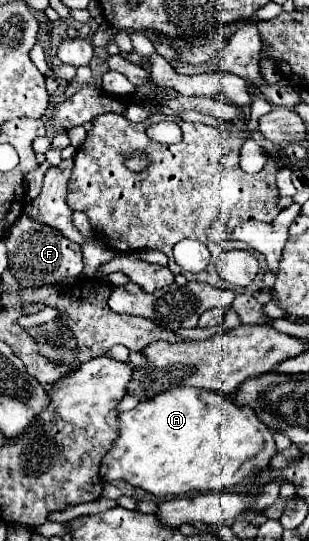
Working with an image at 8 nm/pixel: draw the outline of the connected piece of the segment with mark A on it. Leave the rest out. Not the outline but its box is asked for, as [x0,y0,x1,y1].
[100,388,276,496]

